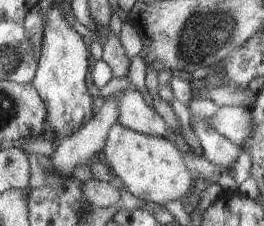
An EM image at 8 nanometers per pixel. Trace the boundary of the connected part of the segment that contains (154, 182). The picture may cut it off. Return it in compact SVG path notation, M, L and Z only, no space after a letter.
M116 123L106 139L101 158L111 173L122 179L125 189L146 202L164 204L182 199L192 187L190 175L177 145L158 135L145 135Z

